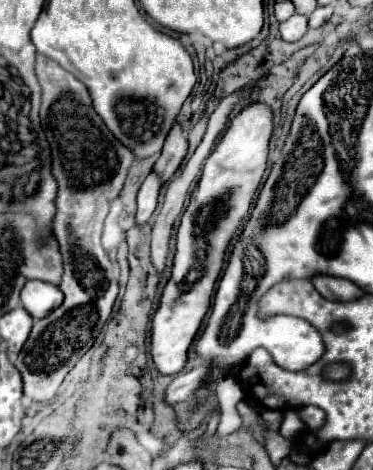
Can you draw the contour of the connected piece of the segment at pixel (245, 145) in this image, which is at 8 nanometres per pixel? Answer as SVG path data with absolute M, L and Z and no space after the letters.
M265 104L245 106L231 122L203 166L201 180L191 192L191 202L177 230L177 250L171 278L163 288L159 306L151 318L151 358L159 374L177 374L187 362L187 350L205 318L224 267L225 250L249 212L255 190L261 184L267 144L273 130L273 114Z

